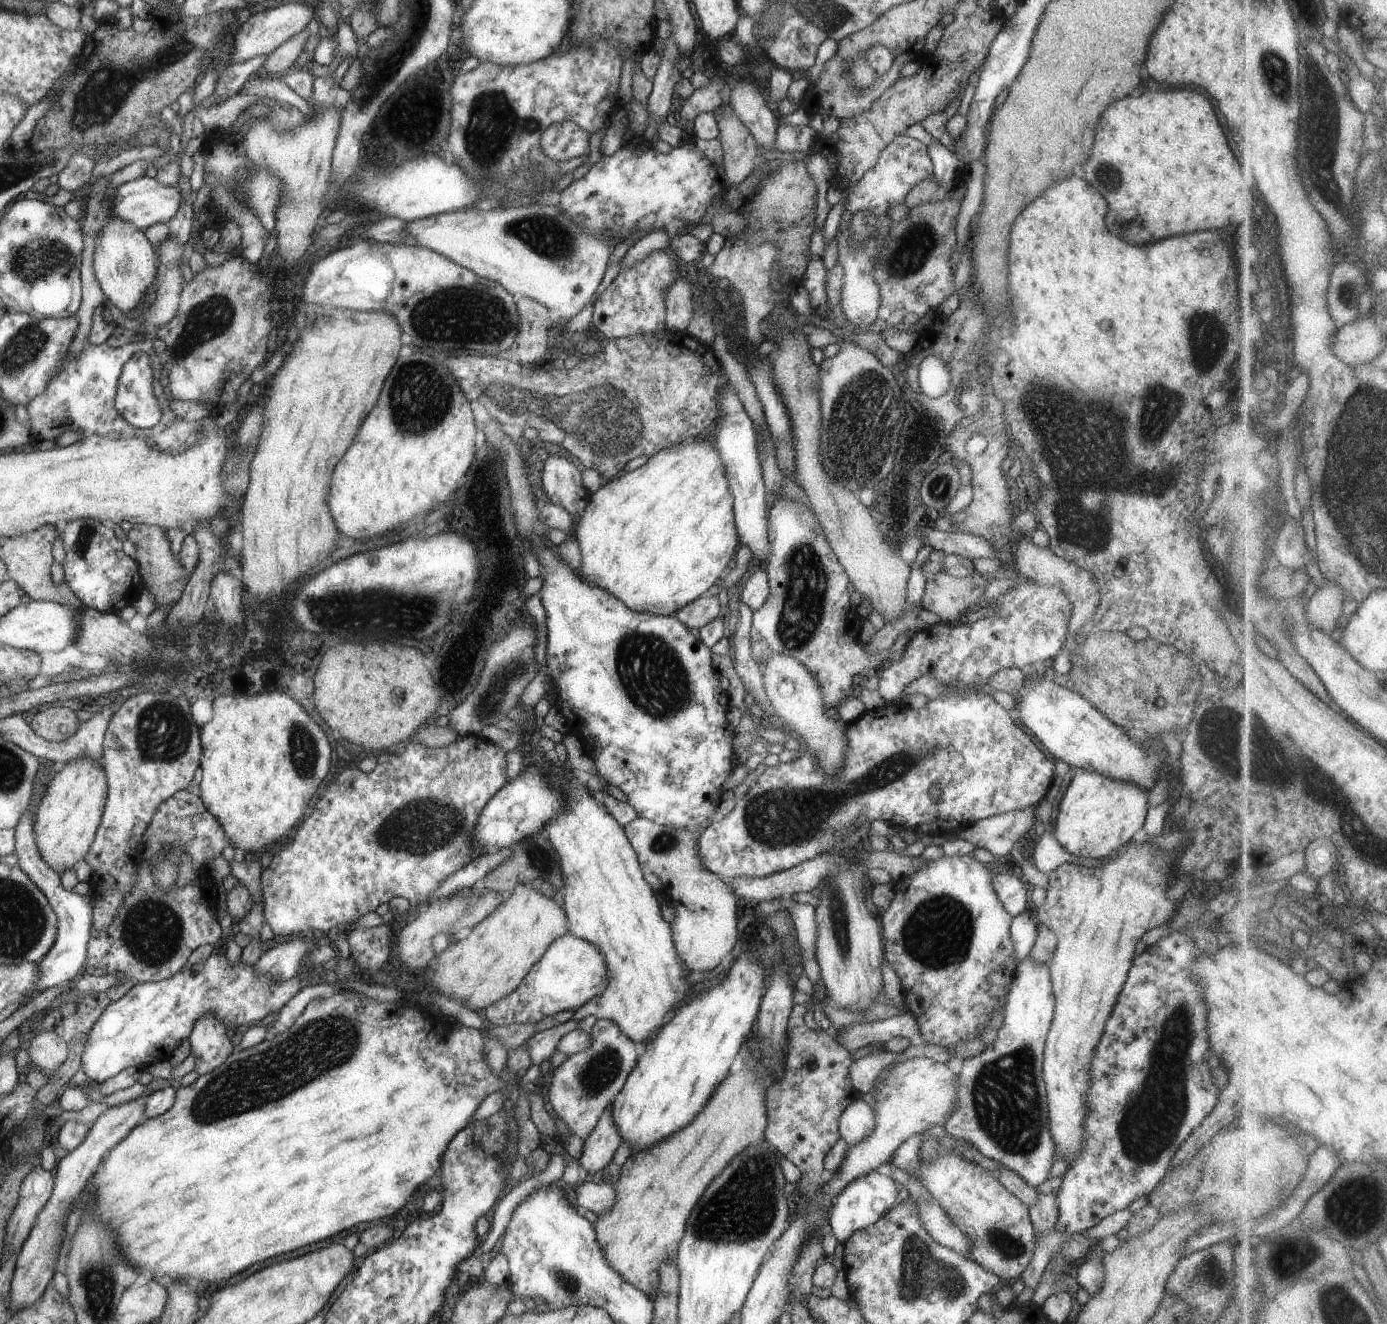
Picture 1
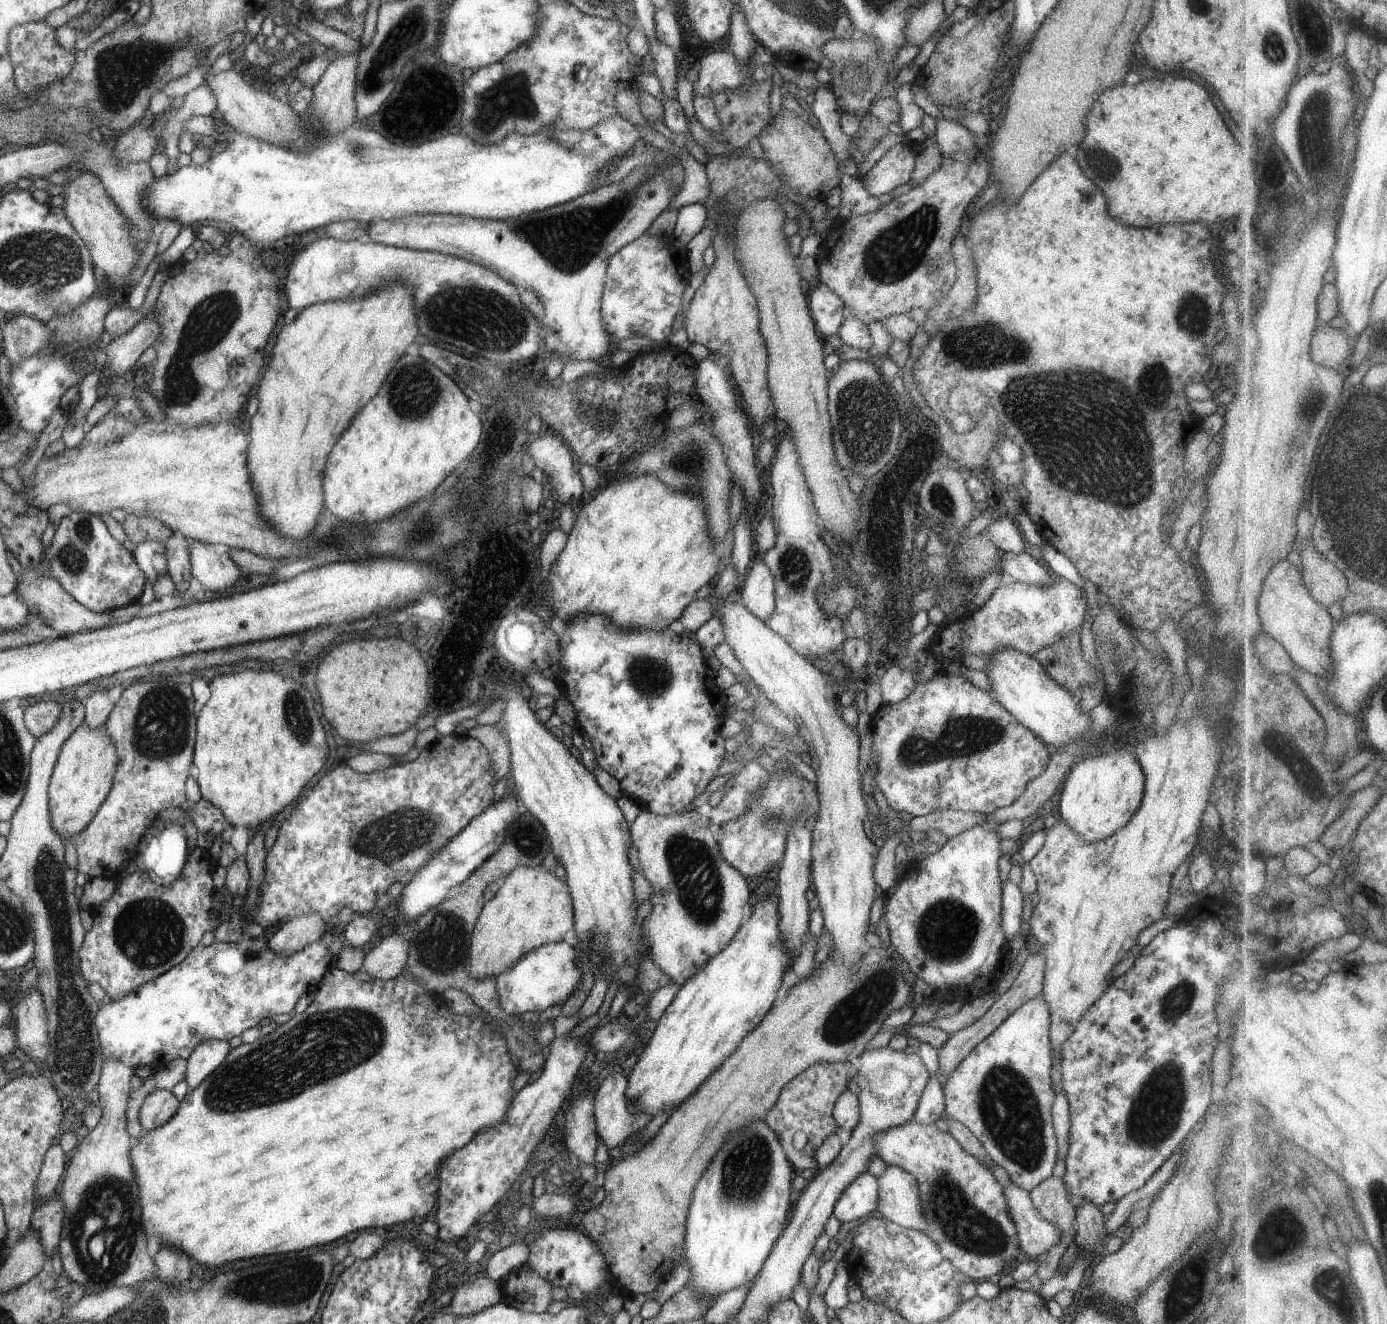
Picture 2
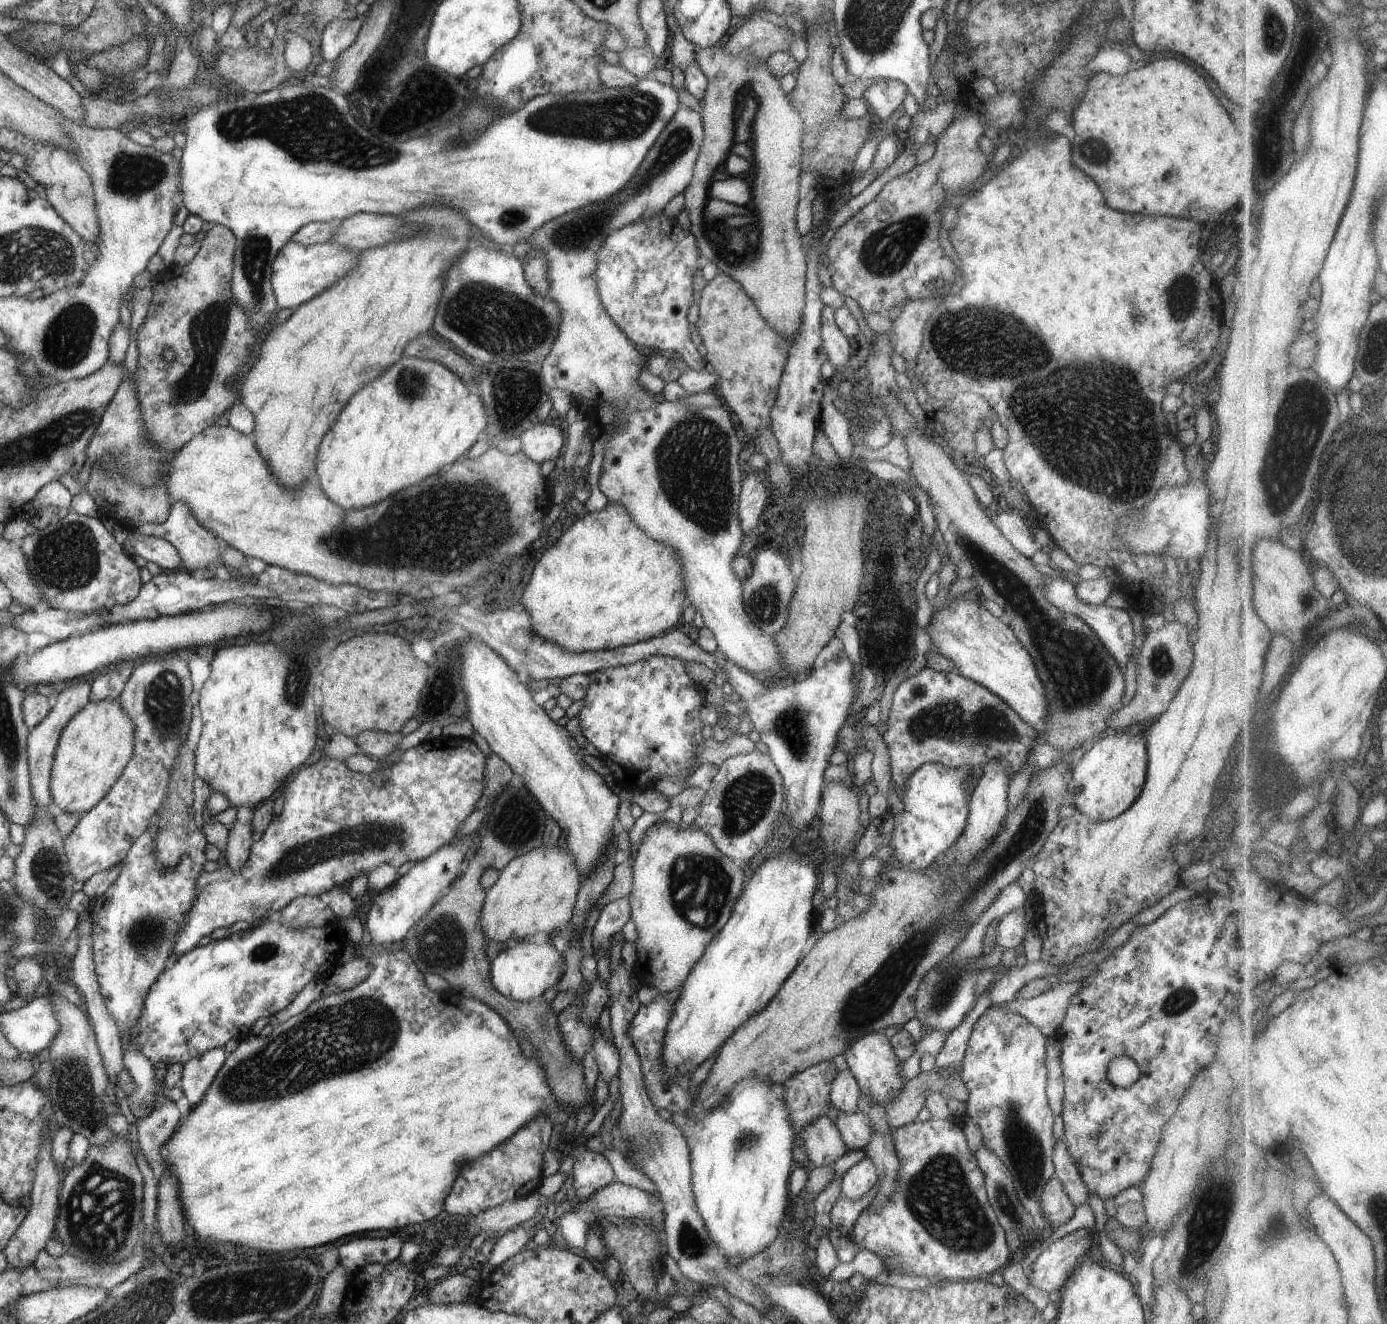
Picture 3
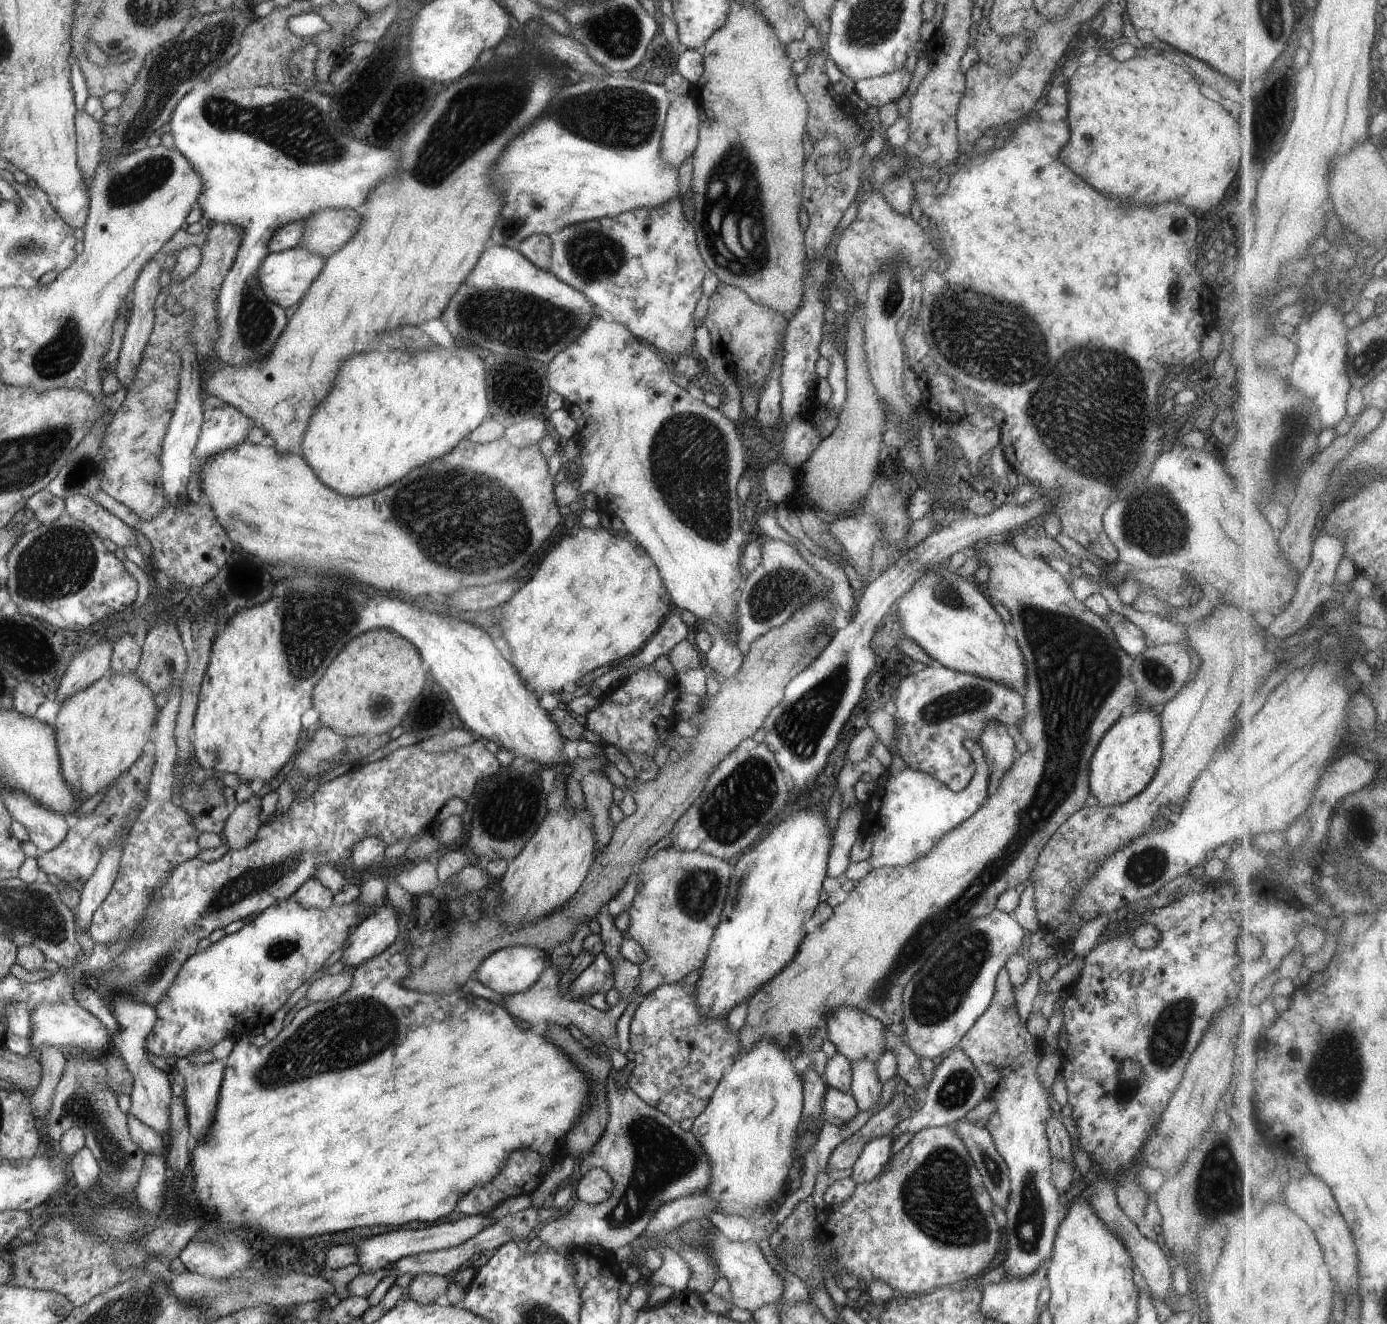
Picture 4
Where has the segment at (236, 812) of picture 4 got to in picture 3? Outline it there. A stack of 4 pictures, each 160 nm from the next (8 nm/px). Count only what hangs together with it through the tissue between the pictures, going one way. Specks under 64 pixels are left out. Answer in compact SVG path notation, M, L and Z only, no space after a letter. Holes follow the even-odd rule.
M238 819L234 826L229 829L229 837L225 850L225 857L228 866L238 872L248 860L251 846L257 837L251 824L244 823Z

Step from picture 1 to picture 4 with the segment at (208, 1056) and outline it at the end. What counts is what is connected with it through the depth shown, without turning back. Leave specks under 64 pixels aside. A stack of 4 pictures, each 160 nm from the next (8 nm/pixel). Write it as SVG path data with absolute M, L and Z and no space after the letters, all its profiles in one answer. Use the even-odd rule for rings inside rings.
M187 1057L178 1059L173 1062L176 1070L185 1078L183 1096L188 1115L189 1131L196 1140L201 1141L209 1131L210 1125L213 1126L213 1116L218 1106L218 1095L222 1084L225 1067L220 1059L214 1059L211 1062L194 1064Z

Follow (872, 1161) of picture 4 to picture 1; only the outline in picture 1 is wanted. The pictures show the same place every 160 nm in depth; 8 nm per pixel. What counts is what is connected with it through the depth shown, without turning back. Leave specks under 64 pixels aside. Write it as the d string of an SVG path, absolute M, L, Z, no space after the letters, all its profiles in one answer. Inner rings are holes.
M886 1170L870 1171L855 1178L838 1196L835 1196L827 1216L827 1221L840 1244L844 1244L852 1234L874 1224L882 1215L898 1204L898 1186Z

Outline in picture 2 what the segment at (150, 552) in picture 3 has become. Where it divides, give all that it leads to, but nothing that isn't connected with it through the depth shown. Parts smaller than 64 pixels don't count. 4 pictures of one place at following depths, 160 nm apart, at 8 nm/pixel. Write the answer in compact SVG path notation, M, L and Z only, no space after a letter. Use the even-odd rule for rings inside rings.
M174 534L165 543L167 570L175 584L175 590L184 597L184 592L193 579L190 560L190 543L185 536Z

